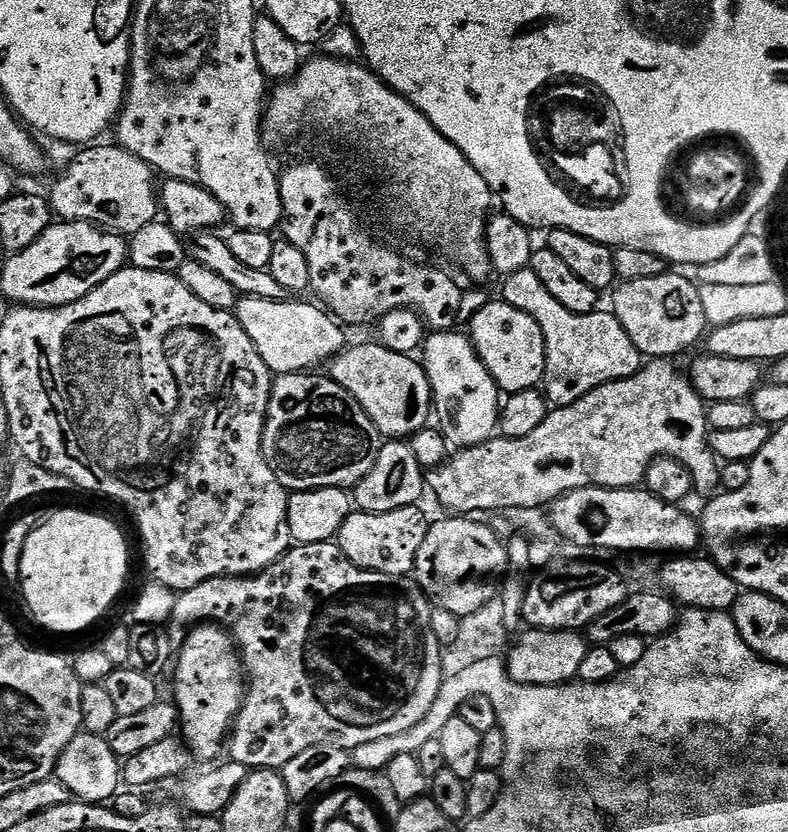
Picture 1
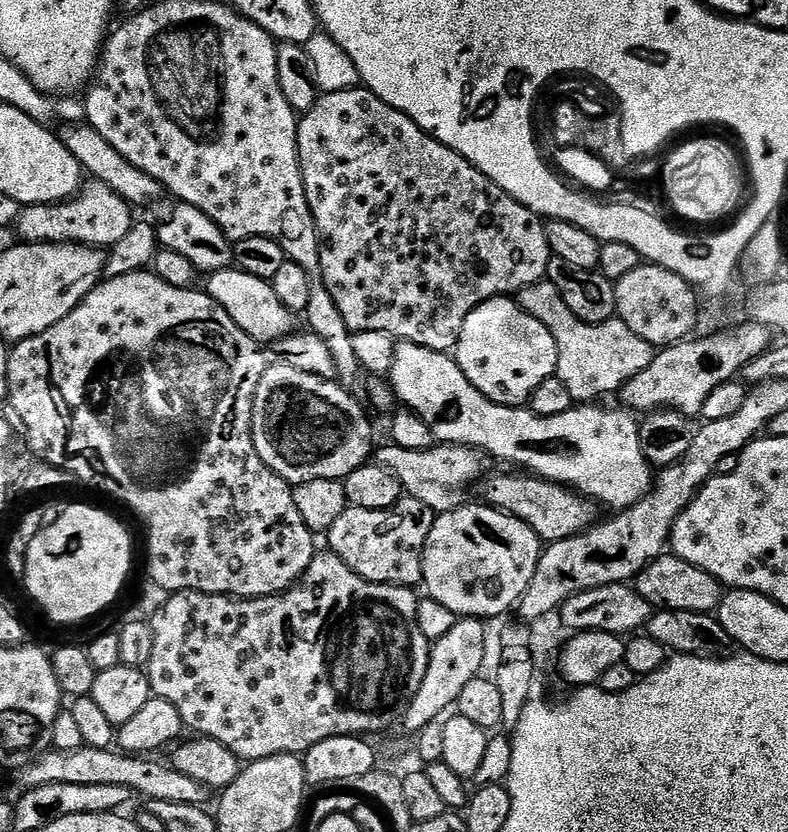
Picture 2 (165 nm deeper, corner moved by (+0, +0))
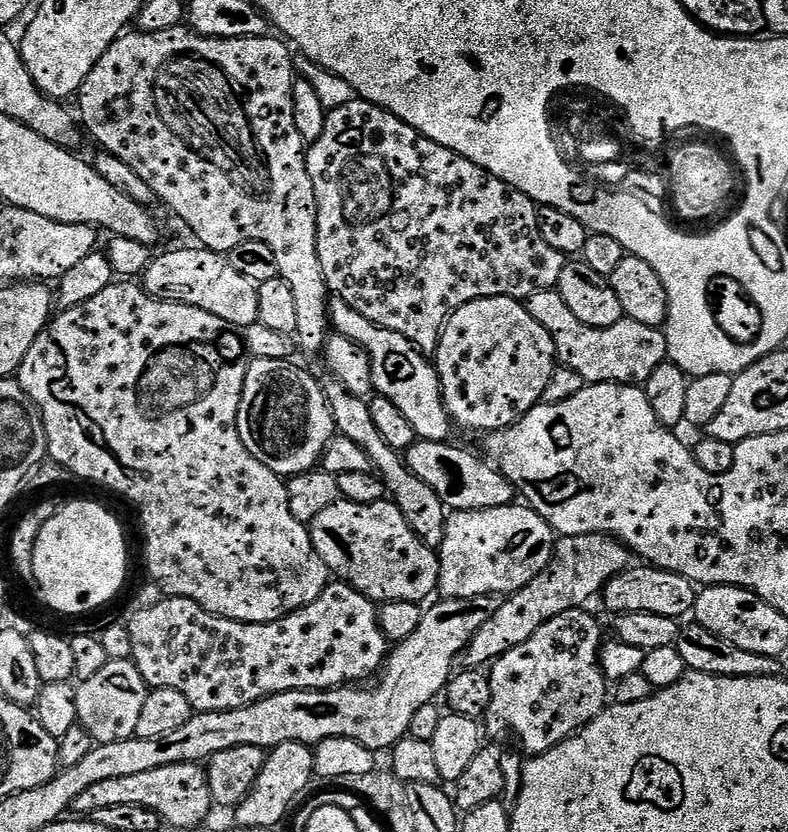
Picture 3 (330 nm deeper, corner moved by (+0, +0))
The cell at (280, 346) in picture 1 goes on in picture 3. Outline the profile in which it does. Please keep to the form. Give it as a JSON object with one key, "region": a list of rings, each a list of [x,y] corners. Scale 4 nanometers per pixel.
{"region":[[[203,246],[196,248],[176,248],[173,252],[164,252],[155,257],[149,264],[142,277],[142,287],[156,300],[169,300],[175,304],[185,304],[194,306],[198,310],[206,310],[226,322],[230,322],[232,327],[237,330],[243,330],[259,321],[258,314],[258,294],[257,285],[253,284],[246,274],[238,274],[234,266],[230,266],[227,255],[212,252]]]}

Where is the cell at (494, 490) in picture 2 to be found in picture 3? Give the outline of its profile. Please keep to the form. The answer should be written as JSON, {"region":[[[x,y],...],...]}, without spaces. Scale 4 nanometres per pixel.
{"region":[[[420,440],[411,444],[406,450],[406,463],[412,473],[452,512],[477,512],[478,510],[494,510],[517,499],[518,493],[513,484],[495,464],[489,462],[483,455],[475,456],[464,448],[459,448],[453,442],[438,440]]]}

